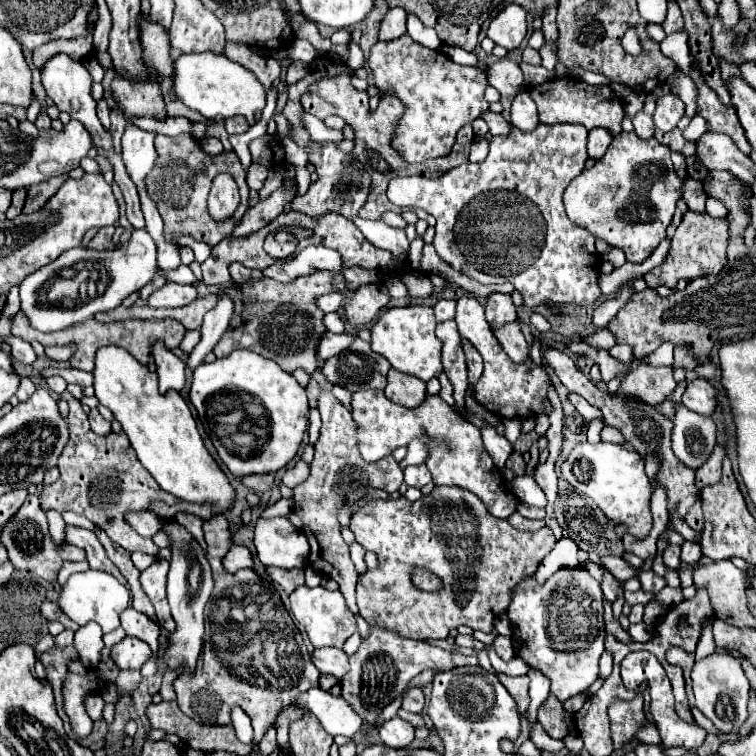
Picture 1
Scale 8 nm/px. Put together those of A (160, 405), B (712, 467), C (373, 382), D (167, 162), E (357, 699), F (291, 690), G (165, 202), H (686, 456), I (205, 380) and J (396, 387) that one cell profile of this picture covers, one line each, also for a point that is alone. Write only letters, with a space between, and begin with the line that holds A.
A
B
C
D G
E
F
H
I
J

